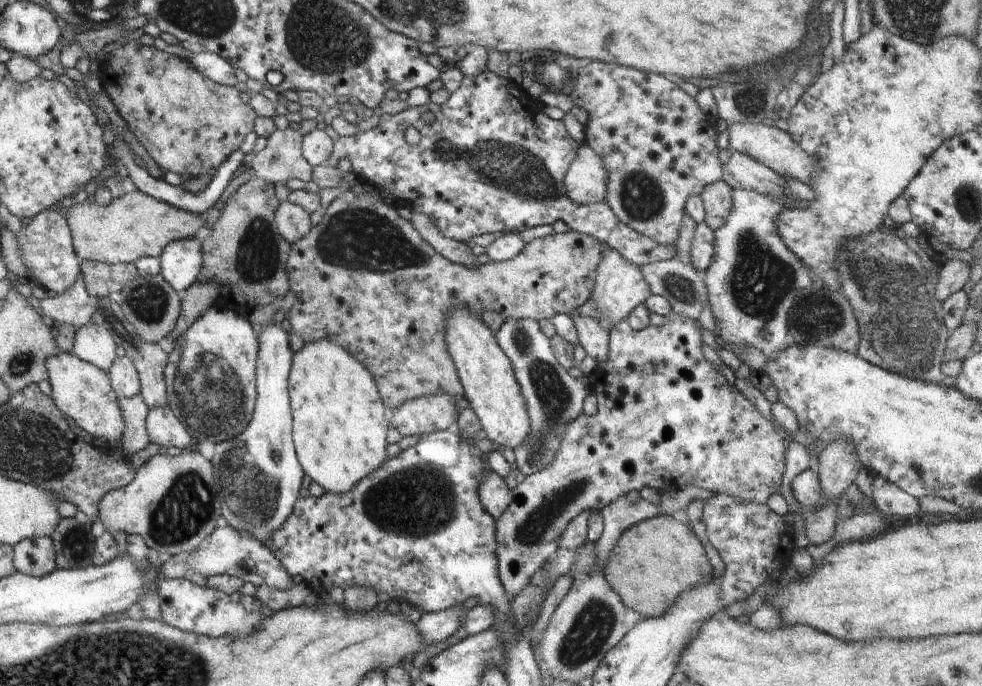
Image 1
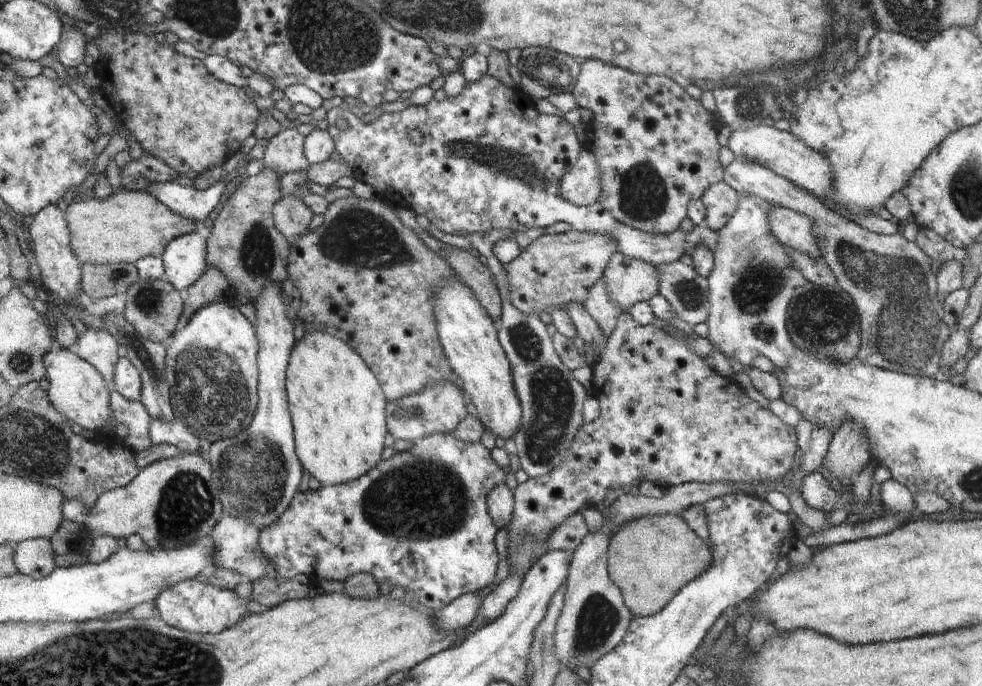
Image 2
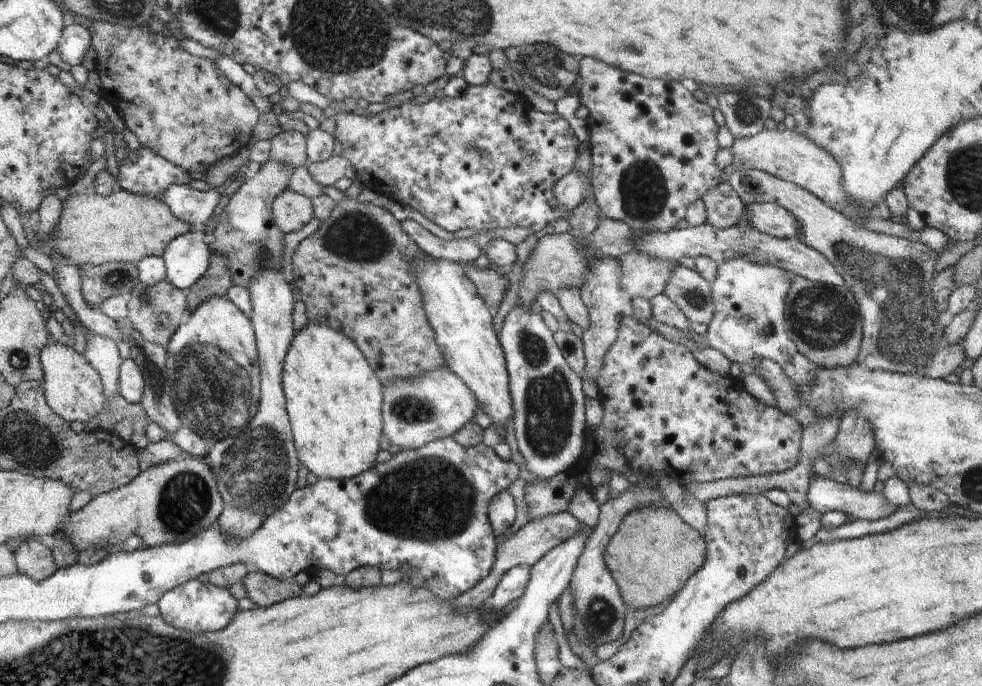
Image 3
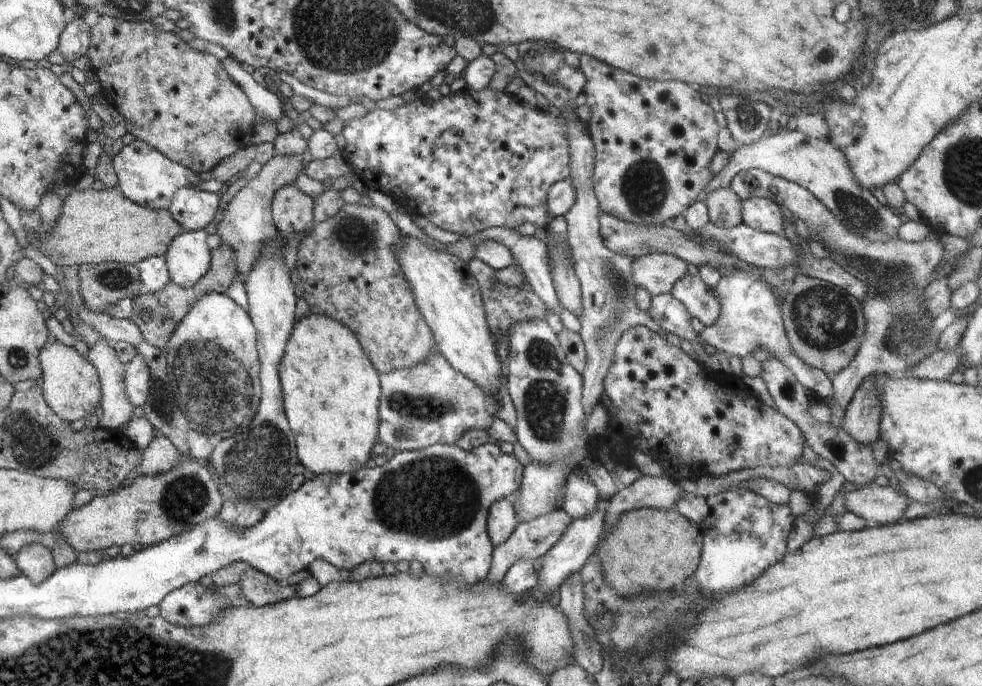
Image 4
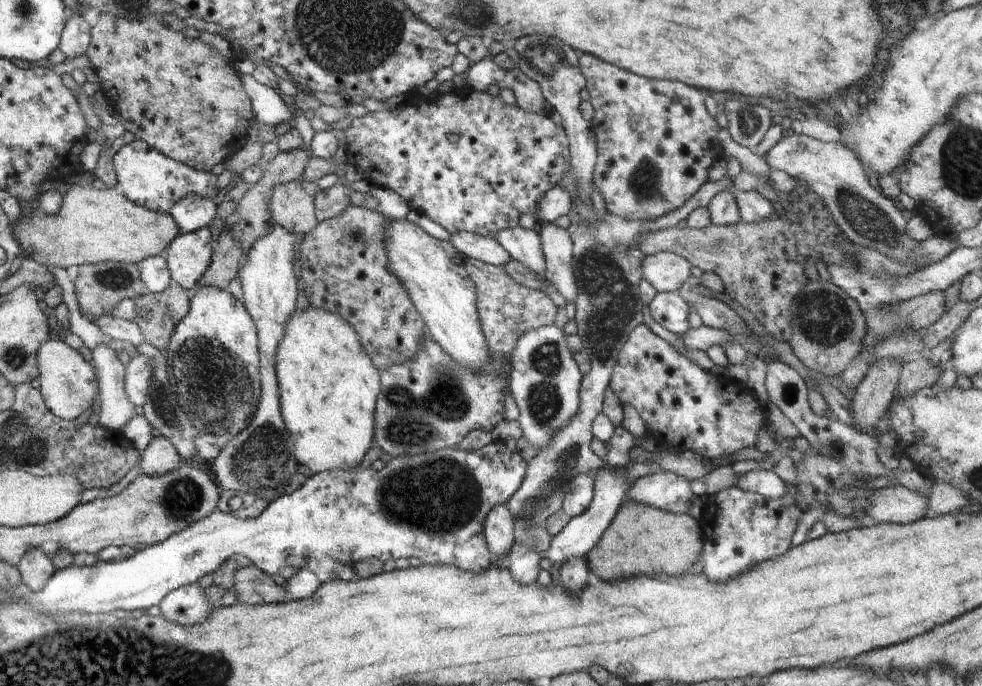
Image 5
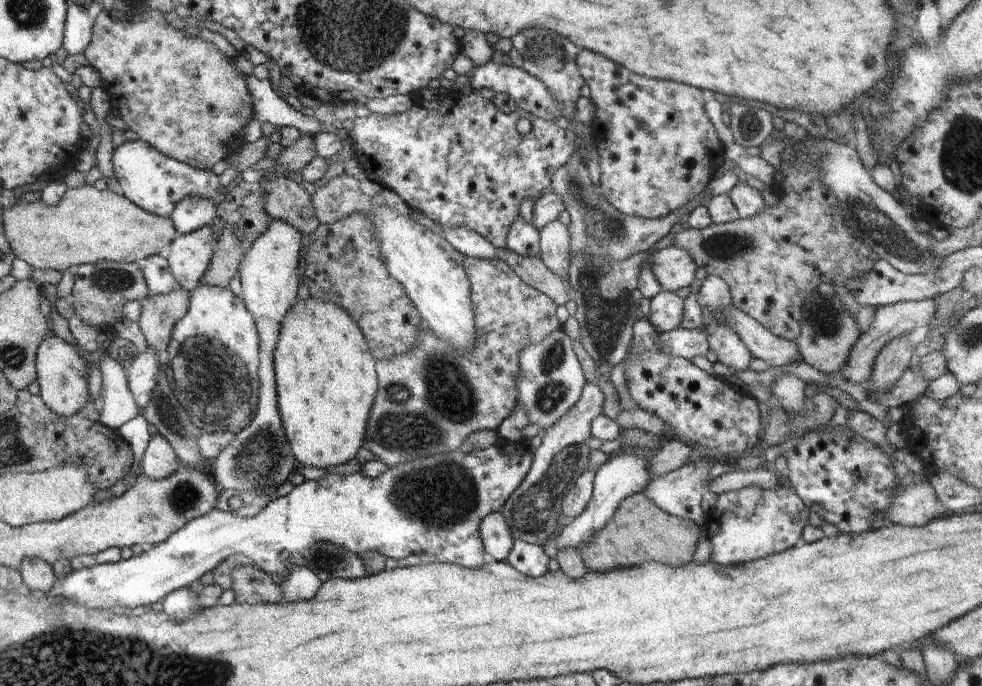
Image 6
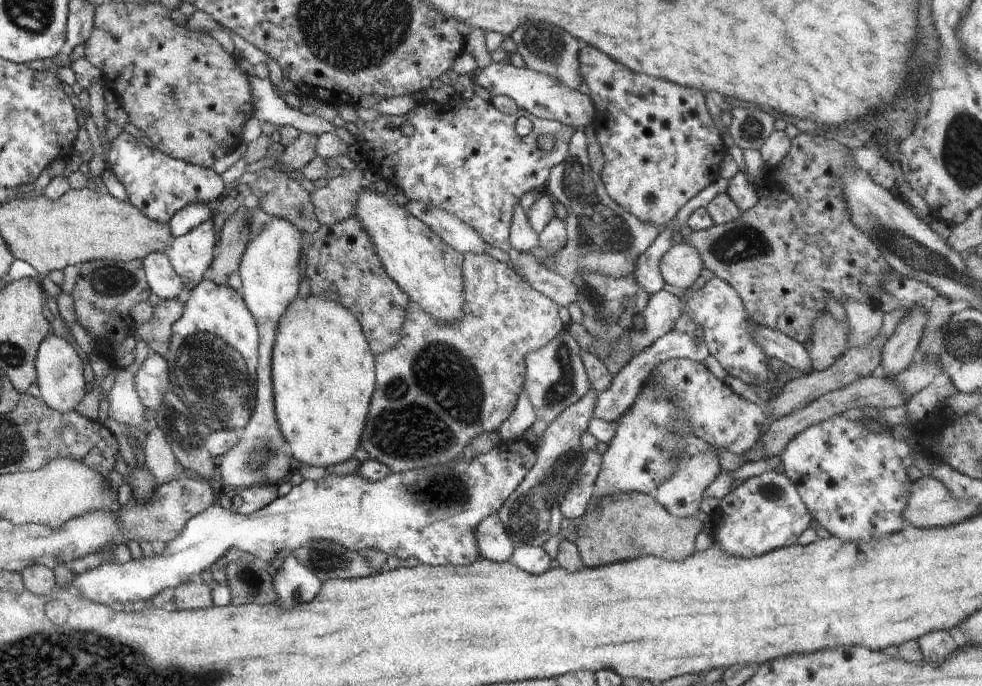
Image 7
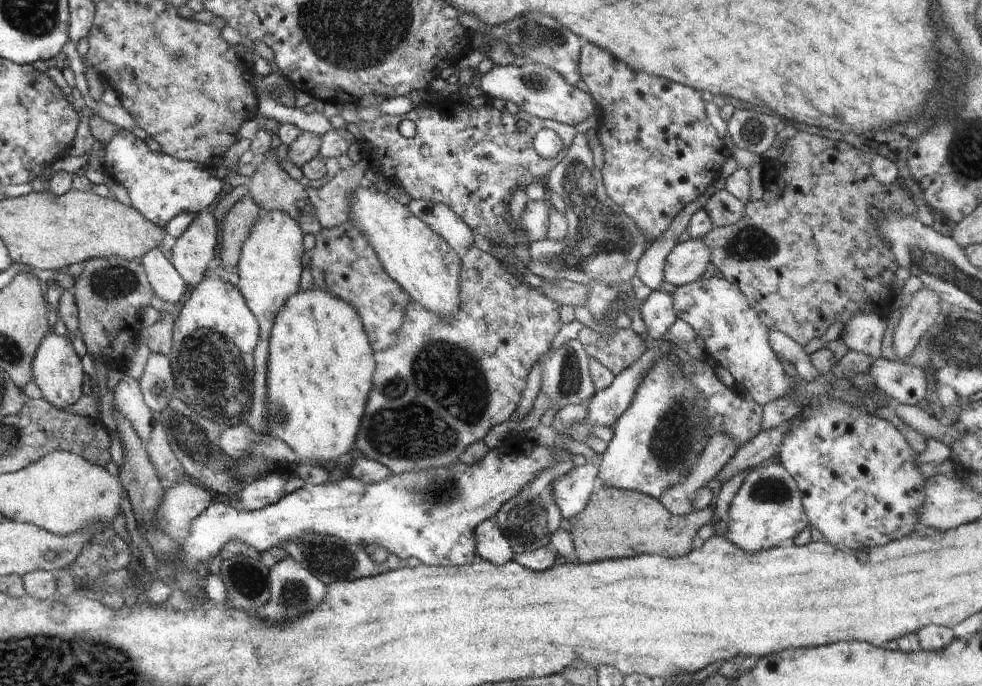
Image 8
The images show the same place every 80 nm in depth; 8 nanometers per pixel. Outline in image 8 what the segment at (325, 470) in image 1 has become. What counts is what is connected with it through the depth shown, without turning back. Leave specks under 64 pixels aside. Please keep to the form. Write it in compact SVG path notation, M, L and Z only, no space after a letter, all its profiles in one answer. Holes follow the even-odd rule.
M314 284L296 291L288 299L288 308L280 312L280 320L275 321L276 332L271 332L270 340L266 397L270 434L283 440L306 462L326 464L338 458L347 459L355 444L375 373L375 352L364 332L363 322L345 300Z

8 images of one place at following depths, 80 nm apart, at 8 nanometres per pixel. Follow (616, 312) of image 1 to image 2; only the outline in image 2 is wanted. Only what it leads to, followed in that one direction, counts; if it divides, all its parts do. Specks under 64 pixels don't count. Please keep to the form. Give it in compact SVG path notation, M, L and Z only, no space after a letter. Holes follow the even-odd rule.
M620 252L608 261L602 278L610 298L626 311L638 301L648 301L659 292L659 270Z

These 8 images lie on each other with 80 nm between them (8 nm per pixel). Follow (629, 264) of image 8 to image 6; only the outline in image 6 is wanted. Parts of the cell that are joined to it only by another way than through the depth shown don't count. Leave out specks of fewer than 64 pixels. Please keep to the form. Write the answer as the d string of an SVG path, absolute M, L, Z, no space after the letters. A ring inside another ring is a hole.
M575 138L575 151L566 164L558 167L551 178L550 190L557 193L563 200L566 212L570 215L570 223L567 224L570 236L572 236L569 250L570 260L575 255L590 255L592 257L610 257L615 261L622 261L636 253L650 252L650 248L663 236L666 236L672 226L678 222L684 214L688 215L692 208L698 206L701 200L706 200L706 192L700 193L688 205L677 211L667 214L659 219L645 219L625 215L617 208L614 208L610 201L603 195L601 188L592 183L590 173L581 152L576 149L579 140Z

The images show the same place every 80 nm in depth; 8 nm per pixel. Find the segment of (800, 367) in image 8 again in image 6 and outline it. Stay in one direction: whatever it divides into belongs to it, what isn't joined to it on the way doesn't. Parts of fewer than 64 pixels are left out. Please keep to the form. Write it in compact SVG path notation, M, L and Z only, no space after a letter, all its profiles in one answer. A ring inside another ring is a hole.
M734 306L720 311L717 317L721 323L730 325L751 350L752 356L760 358L770 366L782 366L792 362L802 362L803 358L795 340L788 340L764 328L749 314Z

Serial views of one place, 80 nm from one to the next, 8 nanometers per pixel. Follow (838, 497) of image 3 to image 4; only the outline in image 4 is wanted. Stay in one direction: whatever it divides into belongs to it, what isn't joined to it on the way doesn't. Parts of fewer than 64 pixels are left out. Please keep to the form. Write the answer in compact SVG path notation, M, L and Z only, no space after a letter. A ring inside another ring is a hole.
M878 485L860 488L845 495L848 511L871 523L891 525L904 520L909 507L909 498L896 487Z

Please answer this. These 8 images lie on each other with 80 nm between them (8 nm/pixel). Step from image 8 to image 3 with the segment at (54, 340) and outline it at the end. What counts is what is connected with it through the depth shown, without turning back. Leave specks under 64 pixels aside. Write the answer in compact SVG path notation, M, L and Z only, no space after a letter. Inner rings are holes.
M54 341L48 348L44 348L43 371L48 372L48 380L41 382L47 403L64 420L83 427L92 416L96 416L98 412L104 413L106 396L102 377L87 358L78 354L78 350L72 350L72 347L62 346L62 343Z

